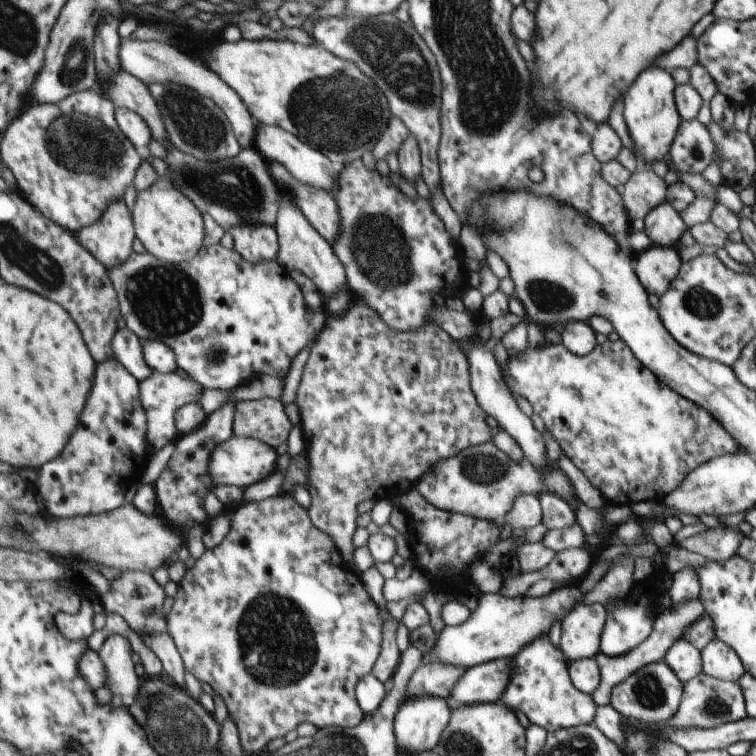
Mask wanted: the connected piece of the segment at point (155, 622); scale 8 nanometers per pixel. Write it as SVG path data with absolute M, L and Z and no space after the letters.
M128 571L113 581L112 592L98 596L104 602L108 613L118 612L125 616L132 628L142 636L150 636L154 632L168 634L167 615L164 614L164 602L168 598L166 586L154 578L153 573L146 571Z

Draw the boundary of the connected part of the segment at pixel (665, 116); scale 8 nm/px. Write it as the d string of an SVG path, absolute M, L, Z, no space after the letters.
M654 66L642 72L638 80L624 93L622 114L634 142L633 152L644 164L664 160L664 156L668 156L668 148L673 146L674 137L677 136L682 122L677 109L676 88L672 75L663 68Z

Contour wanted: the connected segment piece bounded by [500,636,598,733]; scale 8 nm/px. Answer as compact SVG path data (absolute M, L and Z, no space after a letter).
M540 636L512 656L510 682L500 702L513 711L522 712L531 724L544 728L547 733L580 725L593 724L597 704L591 695L584 694L574 686L569 675L569 661L563 651L558 650L550 637Z

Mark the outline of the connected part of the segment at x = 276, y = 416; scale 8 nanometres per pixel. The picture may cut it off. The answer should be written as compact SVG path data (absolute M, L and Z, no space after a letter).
M261 398L235 405L233 432L237 437L262 440L275 449L286 442L290 428L280 400Z

